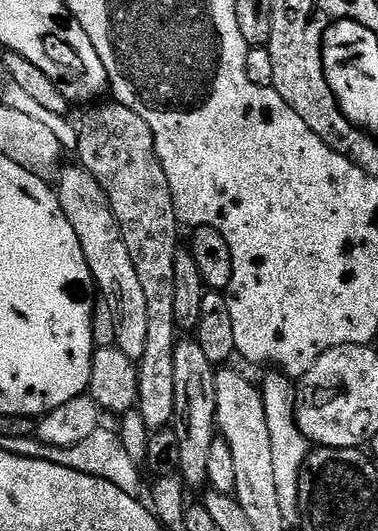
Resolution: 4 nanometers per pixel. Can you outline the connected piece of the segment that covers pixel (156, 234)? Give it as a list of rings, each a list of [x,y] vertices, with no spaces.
[[[108,100],[105,106],[100,105],[93,105],[89,109],[93,110],[80,122],[80,135],[76,138],[76,150],[80,153],[78,162],[96,177],[98,184],[106,192],[114,216],[118,220],[118,228],[122,232],[122,240],[126,240],[126,252],[130,252],[130,260],[134,260],[134,272],[138,272],[142,292],[146,295],[146,349],[142,351],[136,367],[140,397],[138,411],[149,431],[155,432],[171,427],[178,411],[178,401],[174,392],[174,350],[178,341],[178,323],[174,316],[174,256],[178,249],[176,243],[178,219],[170,184],[158,160],[154,136],[146,120],[142,120],[138,112],[130,112],[130,108],[115,100]]]

